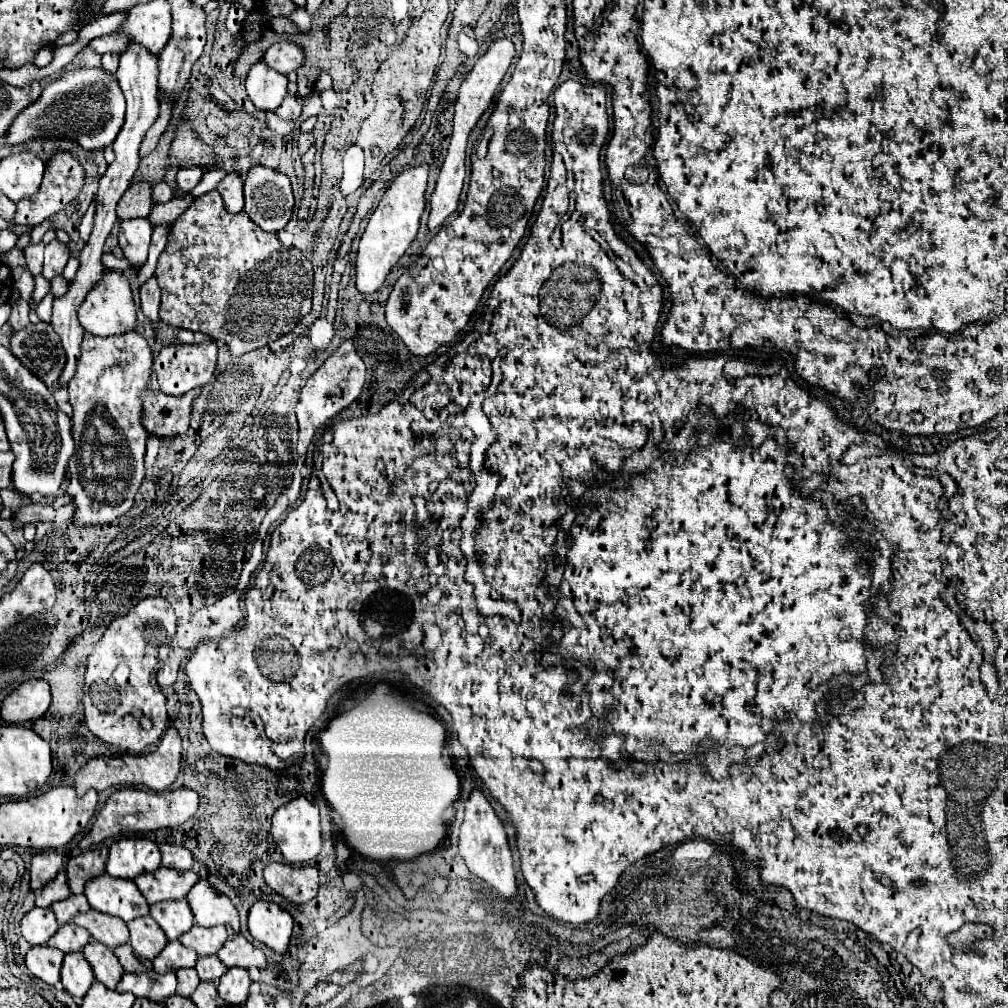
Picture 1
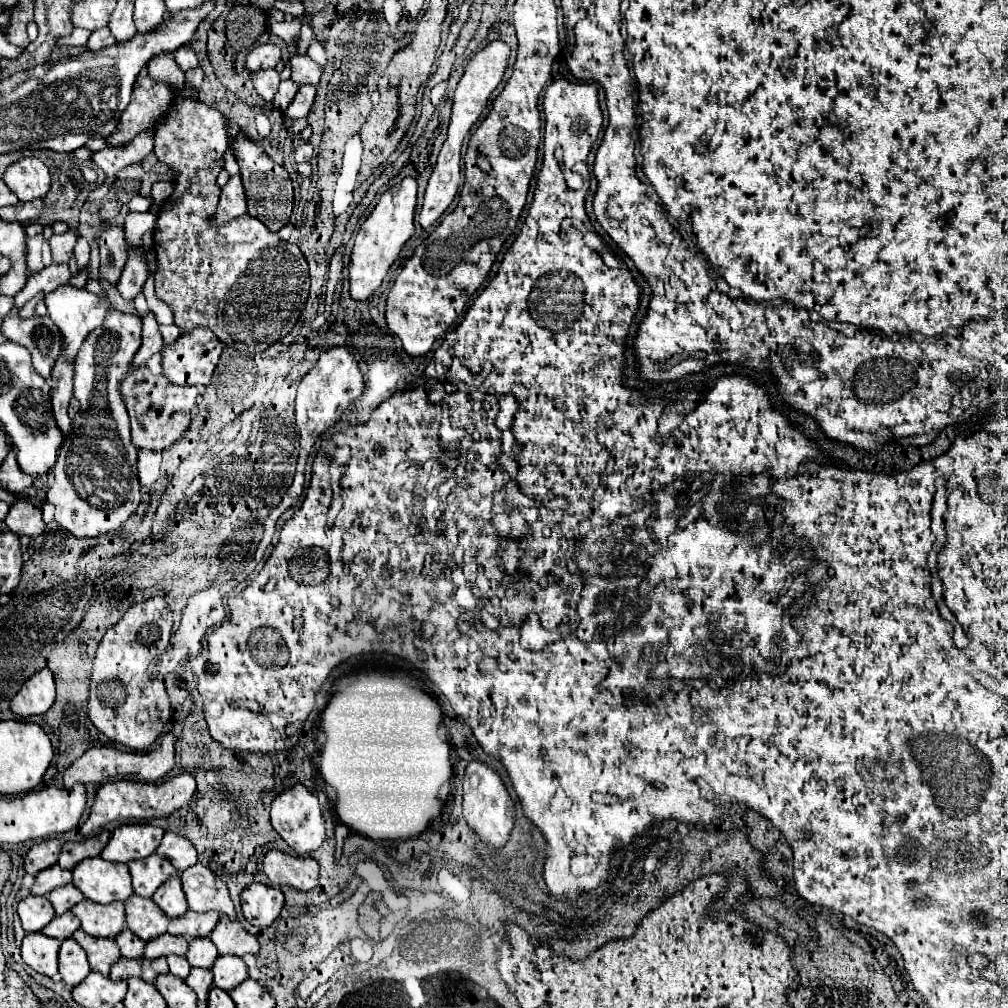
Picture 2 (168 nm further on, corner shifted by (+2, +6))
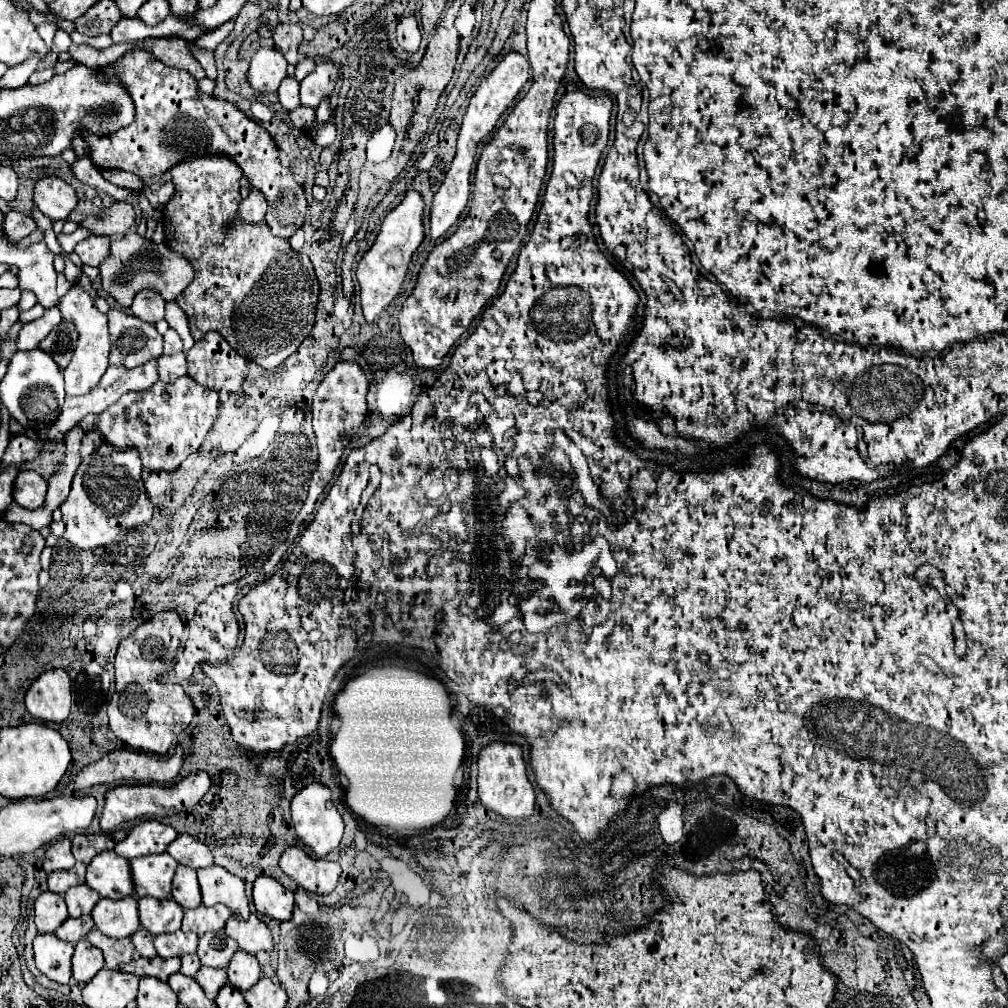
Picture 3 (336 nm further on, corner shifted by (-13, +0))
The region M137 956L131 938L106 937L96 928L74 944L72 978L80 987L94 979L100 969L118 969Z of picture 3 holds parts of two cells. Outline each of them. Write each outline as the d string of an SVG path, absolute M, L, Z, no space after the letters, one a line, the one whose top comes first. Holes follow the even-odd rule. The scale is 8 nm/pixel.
M93 928L84 939L95 945L95 948L101 949L104 956L104 968L107 969L118 969L119 965L129 963L137 956L131 938L113 939Z
M81 939L74 944L72 955L72 978L80 987L94 979L99 970L104 969L104 956L99 948Z

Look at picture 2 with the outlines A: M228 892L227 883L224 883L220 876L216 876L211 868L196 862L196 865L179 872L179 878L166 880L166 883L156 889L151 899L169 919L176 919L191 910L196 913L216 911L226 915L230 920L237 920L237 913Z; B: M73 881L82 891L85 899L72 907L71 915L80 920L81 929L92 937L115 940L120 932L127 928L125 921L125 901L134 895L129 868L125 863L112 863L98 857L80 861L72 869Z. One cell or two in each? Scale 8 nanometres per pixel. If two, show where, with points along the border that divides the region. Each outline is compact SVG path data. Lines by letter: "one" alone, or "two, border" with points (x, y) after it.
A: two, border (179, 878), (184, 894), (189, 909)
B: two, border (85, 899), (89, 898), (98, 903), (106, 903), (113, 900), (124, 902)

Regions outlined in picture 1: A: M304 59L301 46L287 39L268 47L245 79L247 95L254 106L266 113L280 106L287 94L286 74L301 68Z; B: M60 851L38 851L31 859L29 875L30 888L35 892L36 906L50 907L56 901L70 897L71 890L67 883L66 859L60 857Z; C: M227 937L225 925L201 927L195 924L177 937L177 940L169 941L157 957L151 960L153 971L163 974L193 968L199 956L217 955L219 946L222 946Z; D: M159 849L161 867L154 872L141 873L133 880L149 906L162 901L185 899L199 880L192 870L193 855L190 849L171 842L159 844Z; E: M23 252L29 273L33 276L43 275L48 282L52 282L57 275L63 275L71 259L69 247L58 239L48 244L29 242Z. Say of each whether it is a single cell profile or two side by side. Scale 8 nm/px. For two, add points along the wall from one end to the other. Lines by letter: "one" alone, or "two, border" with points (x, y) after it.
A: two, border (261, 60), (271, 68), (285, 74)
B: two, border (63, 869), (49, 880), (35, 892)
C: two, border (176, 940), (191, 948), (198, 956)
D: two, border (161, 866), (168, 866), (177, 870), (191, 870)
E: two, border (45, 244), (43, 259), (41, 274)

